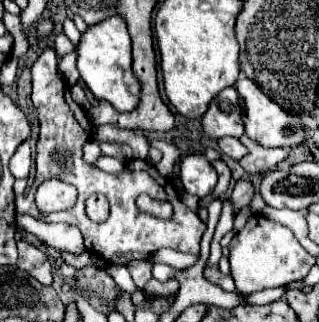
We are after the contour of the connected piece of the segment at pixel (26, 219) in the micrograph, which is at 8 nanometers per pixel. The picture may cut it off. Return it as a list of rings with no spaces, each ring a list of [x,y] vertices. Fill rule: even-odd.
[[[16,214],[16,224],[18,224],[18,228],[24,228],[30,234],[44,240],[46,246],[54,248],[60,254],[62,252],[82,254],[86,250],[82,234],[74,226],[68,226],[68,224],[42,224],[42,222],[36,222],[32,216],[26,216],[26,214]]]

